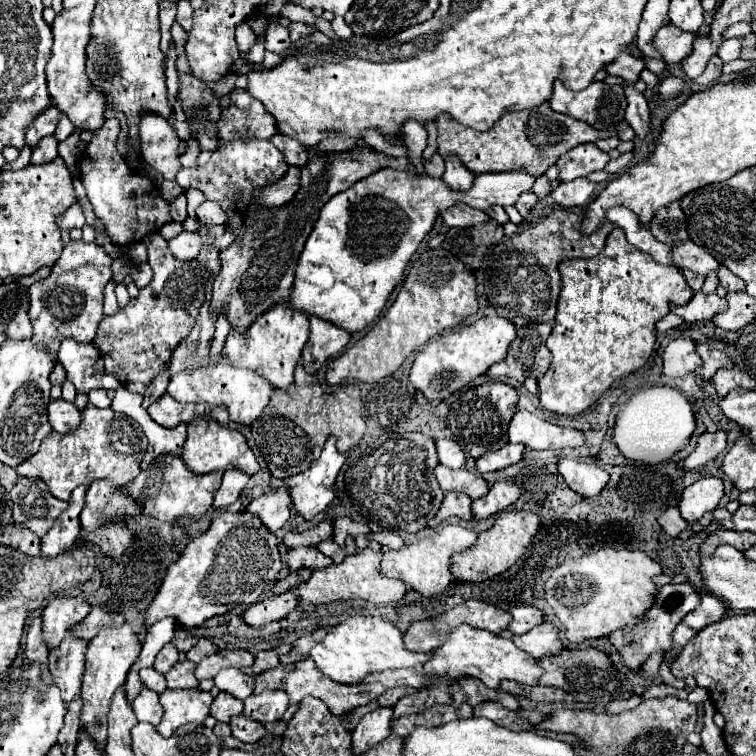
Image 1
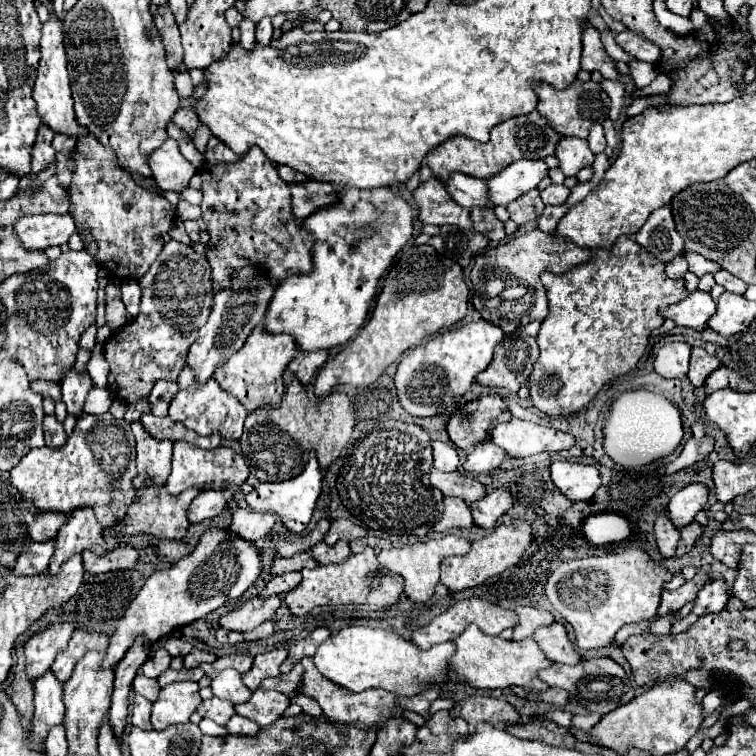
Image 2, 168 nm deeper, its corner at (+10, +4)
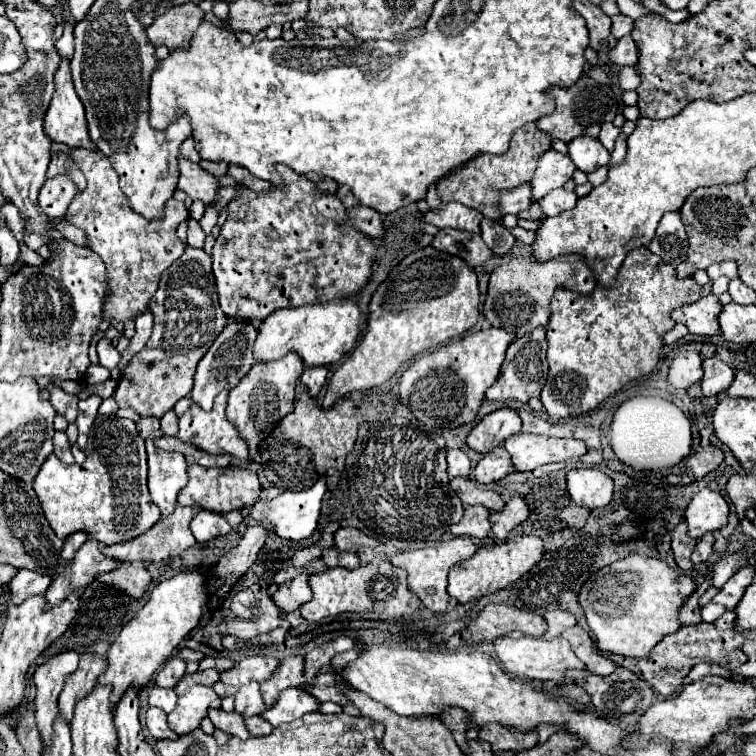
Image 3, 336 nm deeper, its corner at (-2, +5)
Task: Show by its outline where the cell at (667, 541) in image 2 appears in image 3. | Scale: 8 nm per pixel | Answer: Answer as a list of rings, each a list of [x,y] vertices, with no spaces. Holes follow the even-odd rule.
[[[680,521],[676,525],[676,529],[672,531],[672,551],[674,551],[674,559],[678,563],[678,567],[682,571],[690,571],[692,569],[692,561],[690,555],[696,547],[696,539],[686,535],[686,521]]]

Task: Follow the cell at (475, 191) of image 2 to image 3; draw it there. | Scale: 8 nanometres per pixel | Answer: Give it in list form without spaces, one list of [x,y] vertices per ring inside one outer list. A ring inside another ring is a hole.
[[[518,185],[514,189],[502,189],[500,191],[500,203],[498,203],[498,213],[506,215],[506,213],[520,213],[524,209],[528,209],[528,205],[532,203],[532,195],[530,195],[530,187]]]

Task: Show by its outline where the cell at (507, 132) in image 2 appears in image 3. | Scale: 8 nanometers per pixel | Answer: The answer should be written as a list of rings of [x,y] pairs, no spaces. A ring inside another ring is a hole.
[[[528,123],[520,129],[516,129],[516,133],[512,135],[510,141],[510,149],[504,155],[490,155],[490,153],[480,153],[474,159],[466,161],[462,167],[454,169],[452,173],[448,173],[446,177],[442,177],[436,183],[438,195],[444,203],[448,201],[458,201],[464,203],[468,207],[478,209],[484,217],[494,217],[498,221],[502,221],[500,213],[496,211],[496,195],[500,189],[508,189],[508,187],[516,187],[522,183],[528,183],[532,171],[536,169],[538,157],[546,151],[552,149],[552,135],[546,131],[540,131],[536,127],[536,123]]]

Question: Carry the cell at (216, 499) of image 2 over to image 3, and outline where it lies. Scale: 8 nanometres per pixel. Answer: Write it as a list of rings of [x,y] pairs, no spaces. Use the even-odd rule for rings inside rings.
[[[200,509],[198,515],[190,523],[190,529],[192,529],[198,543],[206,543],[212,537],[226,535],[230,531],[230,525],[226,521],[226,515],[220,515],[216,511]]]

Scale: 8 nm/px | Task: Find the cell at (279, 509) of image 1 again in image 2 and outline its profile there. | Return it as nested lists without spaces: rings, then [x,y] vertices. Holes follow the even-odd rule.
[[[236,510],[232,514],[232,524],[230,524],[230,532],[240,536],[242,540],[248,542],[256,542],[258,538],[262,538],[264,534],[270,532],[272,524],[276,522],[276,518],[272,514],[260,514],[254,510]]]

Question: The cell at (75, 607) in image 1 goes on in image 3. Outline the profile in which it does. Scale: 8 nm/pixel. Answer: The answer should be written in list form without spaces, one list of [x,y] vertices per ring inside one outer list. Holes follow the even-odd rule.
[[[74,649],[62,651],[42,663],[34,673],[36,683],[36,723],[44,745],[48,745],[48,731],[52,731],[52,719],[58,711],[58,695],[64,685],[64,677],[78,667],[78,653]]]

